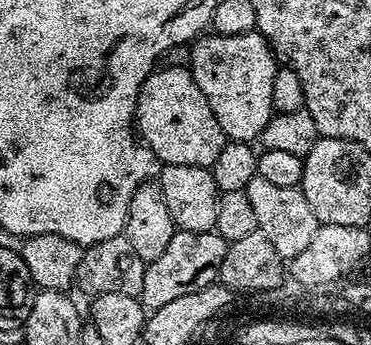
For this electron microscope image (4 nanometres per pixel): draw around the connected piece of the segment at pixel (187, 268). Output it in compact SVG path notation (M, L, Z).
M176 231L169 238L169 246L165 246L161 258L150 261L145 267L145 282L141 299L143 307L154 310L174 302L185 294L193 294L205 286L216 283L221 270L221 262L225 262L228 241L218 232L180 232Z

